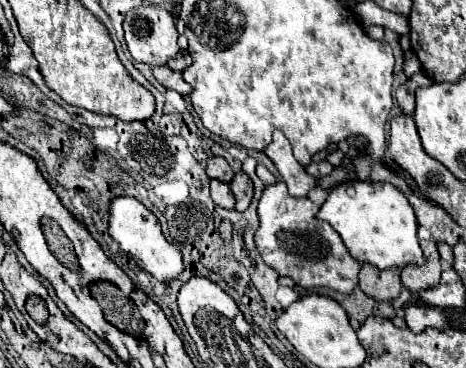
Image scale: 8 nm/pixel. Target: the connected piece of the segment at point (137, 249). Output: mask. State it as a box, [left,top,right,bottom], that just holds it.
[108,197,184,281]

